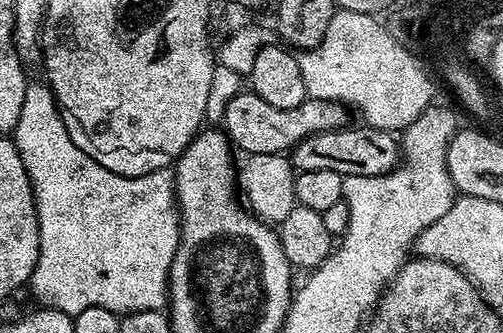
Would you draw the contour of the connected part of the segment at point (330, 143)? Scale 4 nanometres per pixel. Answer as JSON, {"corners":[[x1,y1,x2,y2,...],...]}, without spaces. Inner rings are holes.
{"corners":[[365,124,347,125,341,130,325,130,310,134,288,157,298,172,340,172,344,176,380,176,393,170,400,162,400,142,389,130]]}

